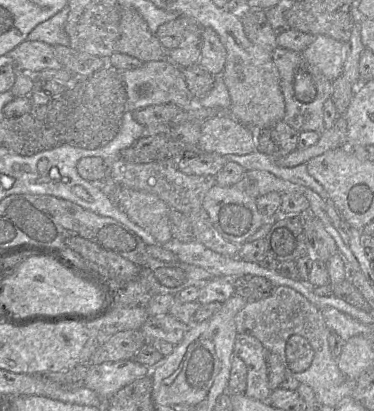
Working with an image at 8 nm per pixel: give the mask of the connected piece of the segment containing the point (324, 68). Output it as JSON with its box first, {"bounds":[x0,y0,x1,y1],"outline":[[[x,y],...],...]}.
{"bounds":[302,36,344,81],"outline":[[[314,36],[310,45],[302,51],[302,55],[330,81],[343,73],[344,43],[332,37]]]}

